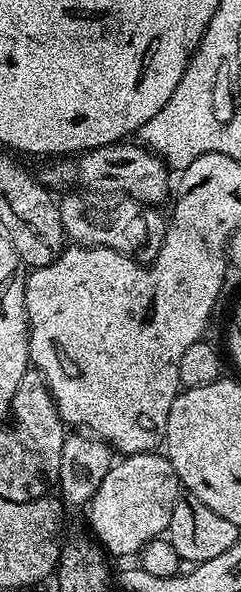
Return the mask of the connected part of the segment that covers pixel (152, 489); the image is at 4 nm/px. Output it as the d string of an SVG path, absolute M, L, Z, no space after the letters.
M145 451L119 458L108 469L100 489L90 498L90 531L107 556L137 556L153 539L165 536L170 530L172 509L180 494L176 469L158 451Z

